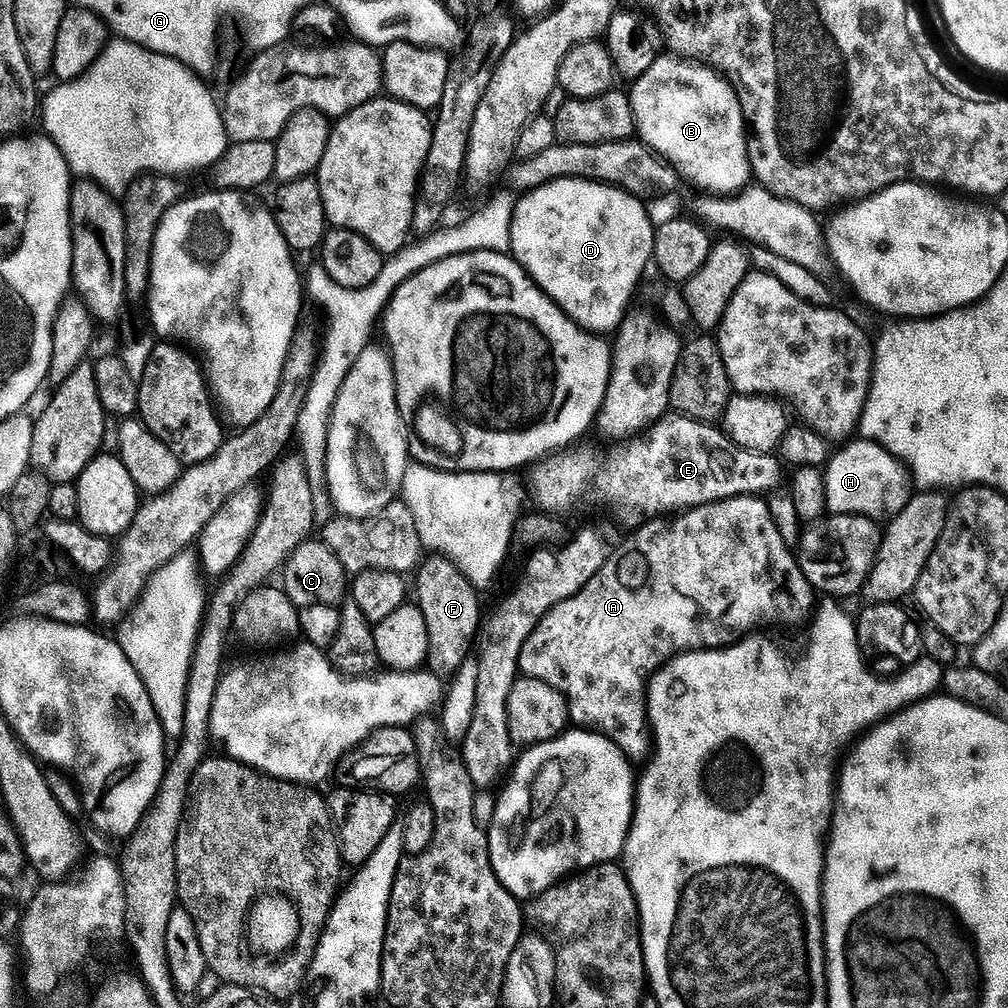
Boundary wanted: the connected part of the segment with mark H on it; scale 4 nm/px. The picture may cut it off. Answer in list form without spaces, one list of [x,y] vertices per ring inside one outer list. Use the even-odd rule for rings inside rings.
[[[858,438],[849,441],[841,448],[843,449],[840,452],[836,453],[835,451],[831,455],[824,470],[827,511],[833,515],[866,516],[875,520],[882,520],[884,516],[893,518],[901,513],[912,497],[908,472],[904,468],[903,463],[896,456],[890,455],[880,444],[874,443],[872,440]]]

